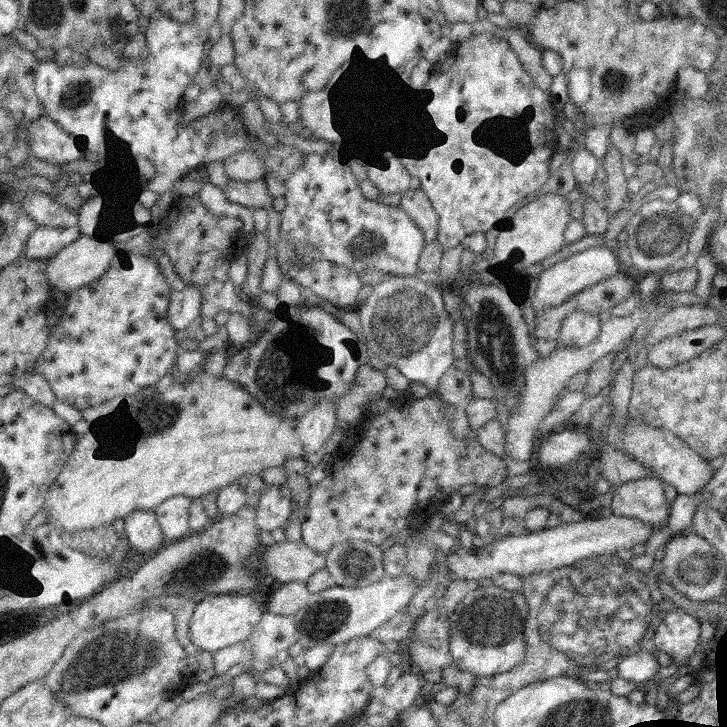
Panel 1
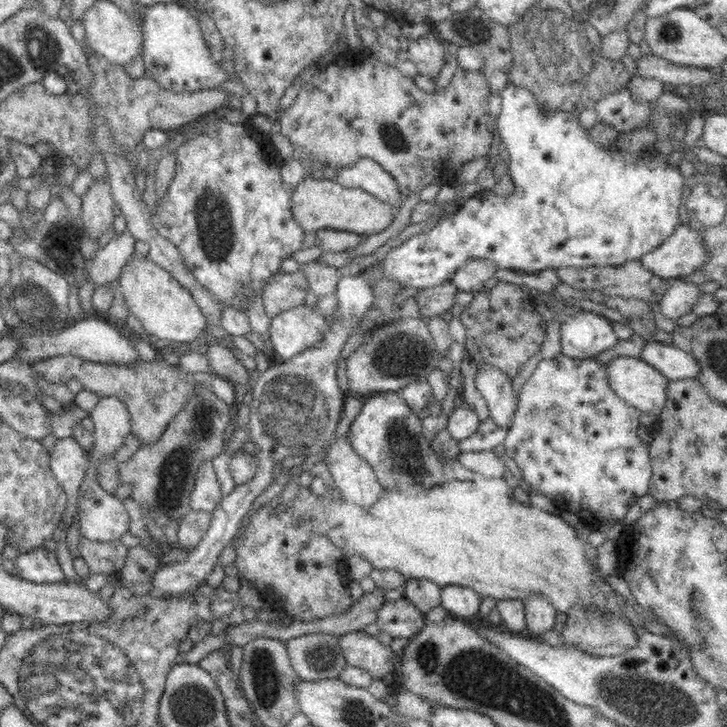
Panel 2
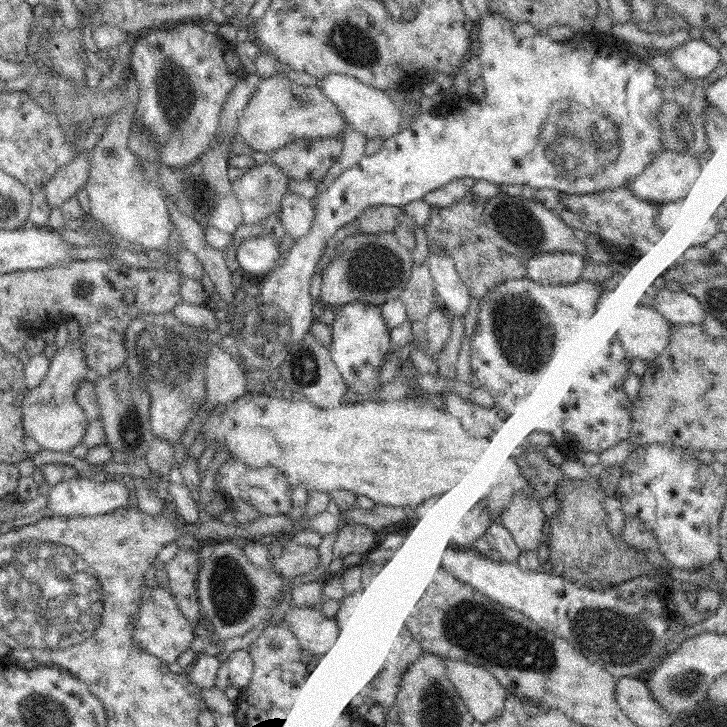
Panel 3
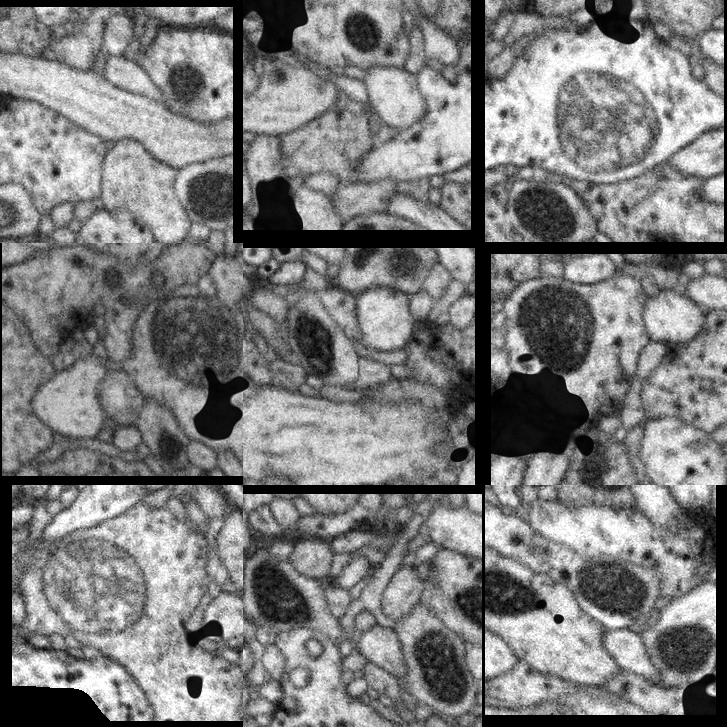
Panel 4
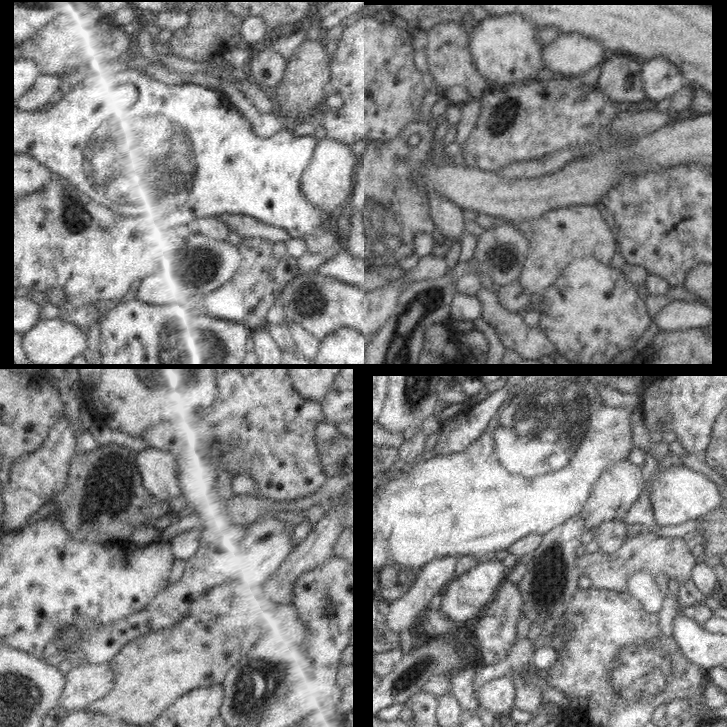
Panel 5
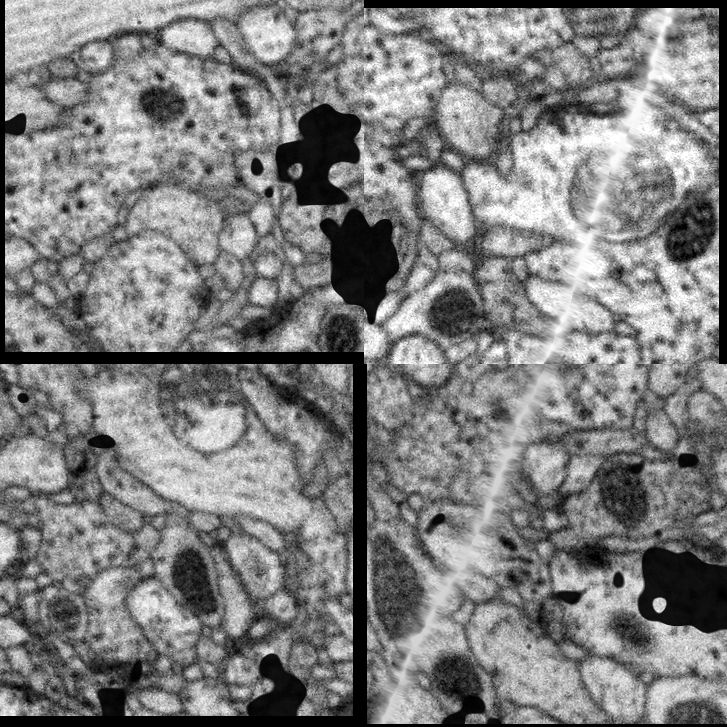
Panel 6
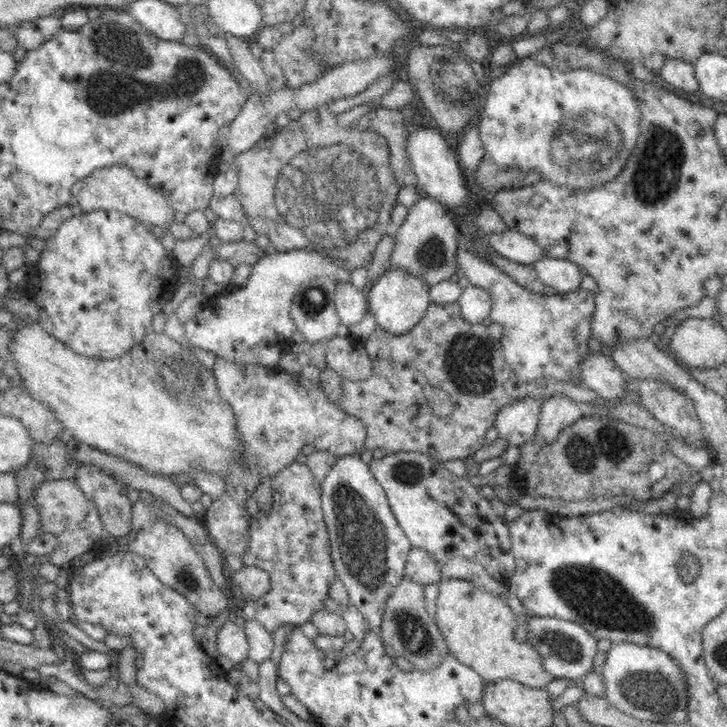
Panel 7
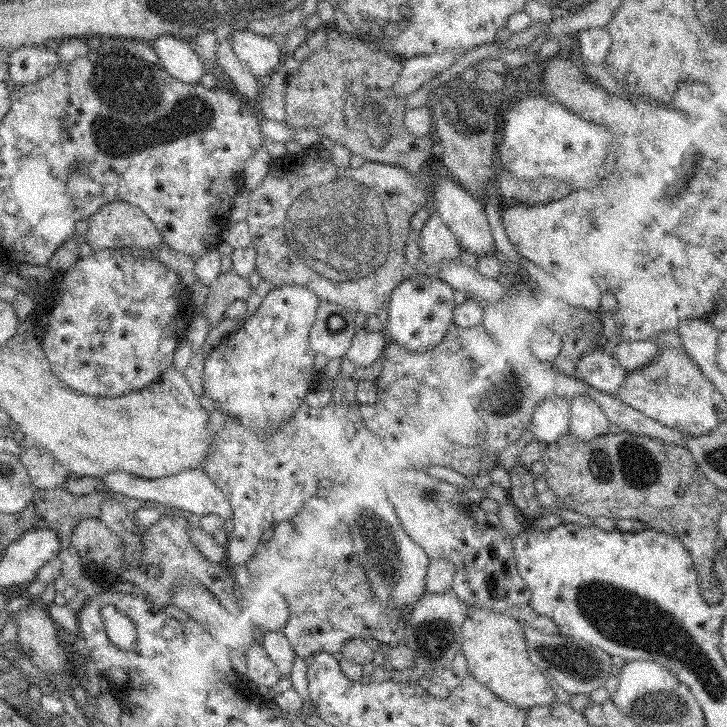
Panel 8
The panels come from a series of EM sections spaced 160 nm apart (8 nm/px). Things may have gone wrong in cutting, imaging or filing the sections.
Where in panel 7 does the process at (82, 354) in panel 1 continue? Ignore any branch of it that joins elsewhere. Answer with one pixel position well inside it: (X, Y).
(544, 337)

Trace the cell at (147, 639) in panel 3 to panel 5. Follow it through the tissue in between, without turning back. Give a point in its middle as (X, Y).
(498, 696)

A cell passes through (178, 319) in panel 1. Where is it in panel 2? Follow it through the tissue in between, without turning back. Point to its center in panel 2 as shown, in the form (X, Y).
(495, 387)

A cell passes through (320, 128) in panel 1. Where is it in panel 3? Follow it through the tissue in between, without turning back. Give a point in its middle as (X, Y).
(279, 110)

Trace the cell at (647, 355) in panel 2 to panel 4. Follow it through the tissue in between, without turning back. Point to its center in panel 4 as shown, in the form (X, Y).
(711, 292)

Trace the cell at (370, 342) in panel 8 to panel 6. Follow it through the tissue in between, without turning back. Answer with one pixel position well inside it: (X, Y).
(370, 341)

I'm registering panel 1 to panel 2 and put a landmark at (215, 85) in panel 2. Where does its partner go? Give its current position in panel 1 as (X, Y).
(504, 3)

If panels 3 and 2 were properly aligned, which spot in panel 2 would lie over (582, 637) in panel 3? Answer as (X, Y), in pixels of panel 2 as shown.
(600, 698)

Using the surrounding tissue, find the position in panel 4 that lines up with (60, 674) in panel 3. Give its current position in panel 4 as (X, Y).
(112, 665)

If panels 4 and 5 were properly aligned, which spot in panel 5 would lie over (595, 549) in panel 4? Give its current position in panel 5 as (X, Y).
(96, 598)

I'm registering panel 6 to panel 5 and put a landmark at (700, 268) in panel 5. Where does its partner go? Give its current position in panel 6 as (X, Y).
(40, 241)

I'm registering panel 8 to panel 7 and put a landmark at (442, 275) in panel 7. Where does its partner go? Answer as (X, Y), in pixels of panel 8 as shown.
(454, 304)

